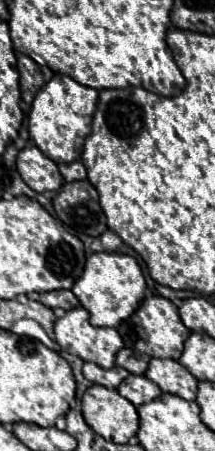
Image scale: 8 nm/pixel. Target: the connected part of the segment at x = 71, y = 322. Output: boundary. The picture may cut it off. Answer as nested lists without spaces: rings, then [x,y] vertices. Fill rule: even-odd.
[[[83,307],[69,309],[55,321],[55,341],[71,355],[97,363],[103,369],[115,365],[115,355],[123,347],[119,333],[111,327],[93,327]]]

